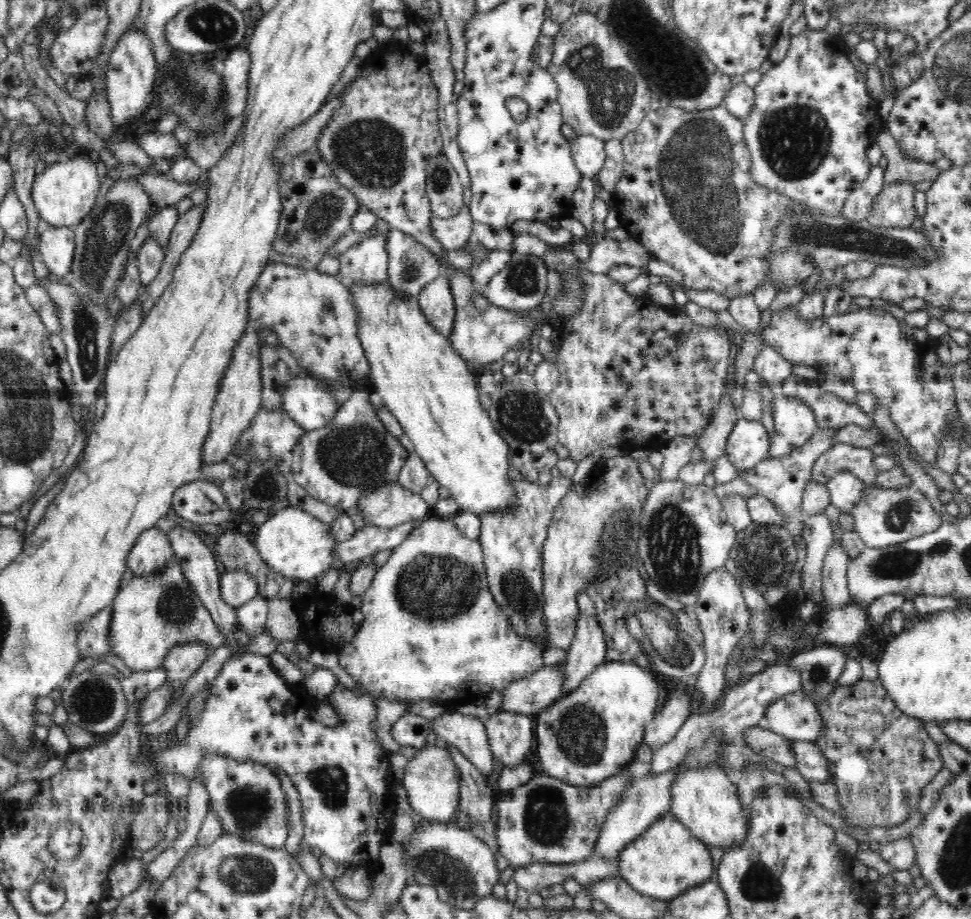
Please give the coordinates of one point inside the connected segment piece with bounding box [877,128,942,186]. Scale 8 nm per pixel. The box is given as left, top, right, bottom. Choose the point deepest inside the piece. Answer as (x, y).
(899, 168)

